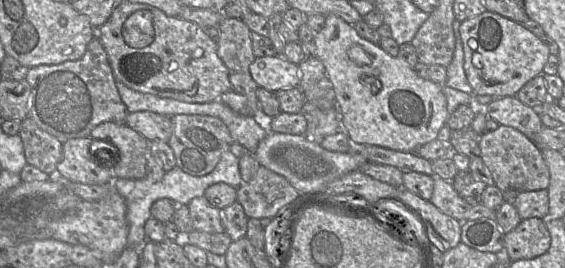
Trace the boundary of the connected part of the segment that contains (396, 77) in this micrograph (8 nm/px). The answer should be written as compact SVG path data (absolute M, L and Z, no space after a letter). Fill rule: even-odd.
M325 16L323 29L315 33L316 56L322 61L331 81L342 129L354 146L380 146L401 152L416 150L437 138L448 119L447 101L442 87L421 78L405 61L392 57L380 46L362 38L342 18ZM359 45L369 55L370 64L360 66L348 57L348 50Z

